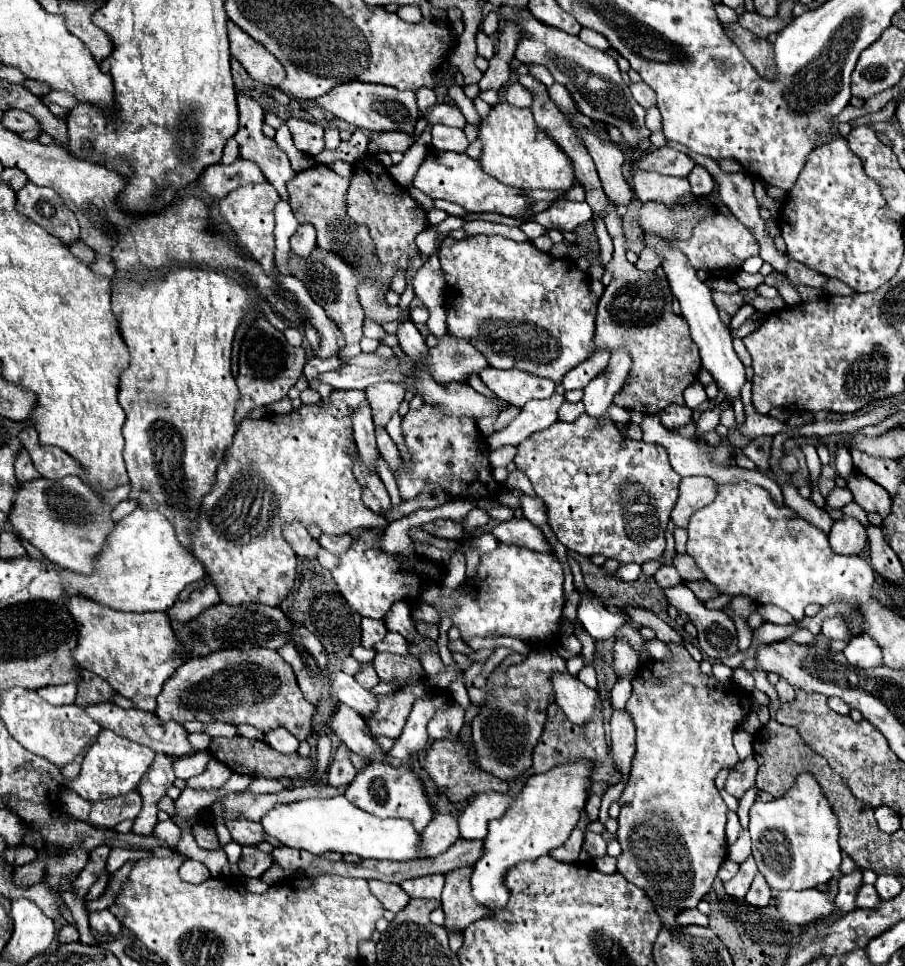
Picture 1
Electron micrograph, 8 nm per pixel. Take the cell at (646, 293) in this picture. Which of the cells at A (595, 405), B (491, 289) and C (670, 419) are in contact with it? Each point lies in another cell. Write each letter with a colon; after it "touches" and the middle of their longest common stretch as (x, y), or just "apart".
A: touches (629, 355)
B: touches (595, 323)
C: touches (671, 404)

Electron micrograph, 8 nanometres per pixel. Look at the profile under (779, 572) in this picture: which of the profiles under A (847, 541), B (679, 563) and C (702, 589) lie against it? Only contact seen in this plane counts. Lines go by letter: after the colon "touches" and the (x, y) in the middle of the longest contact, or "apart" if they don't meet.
A: touches (840, 553)
B: touches (697, 564)
C: touches (714, 584)

